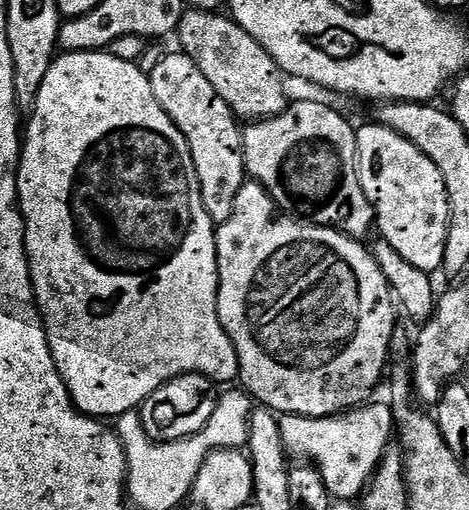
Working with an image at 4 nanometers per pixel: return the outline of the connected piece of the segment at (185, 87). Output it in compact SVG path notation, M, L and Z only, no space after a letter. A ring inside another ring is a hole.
M181 50L164 57L154 69L149 69L148 75L156 102L160 102L168 118L172 118L172 122L182 131L188 150L192 150L204 210L208 210L216 226L228 222L228 218L232 218L232 206L236 206L236 194L240 194L248 180L239 117L234 115L228 102L216 94L216 89L208 78L204 78L200 66L196 66L196 62L192 62L192 58Z

